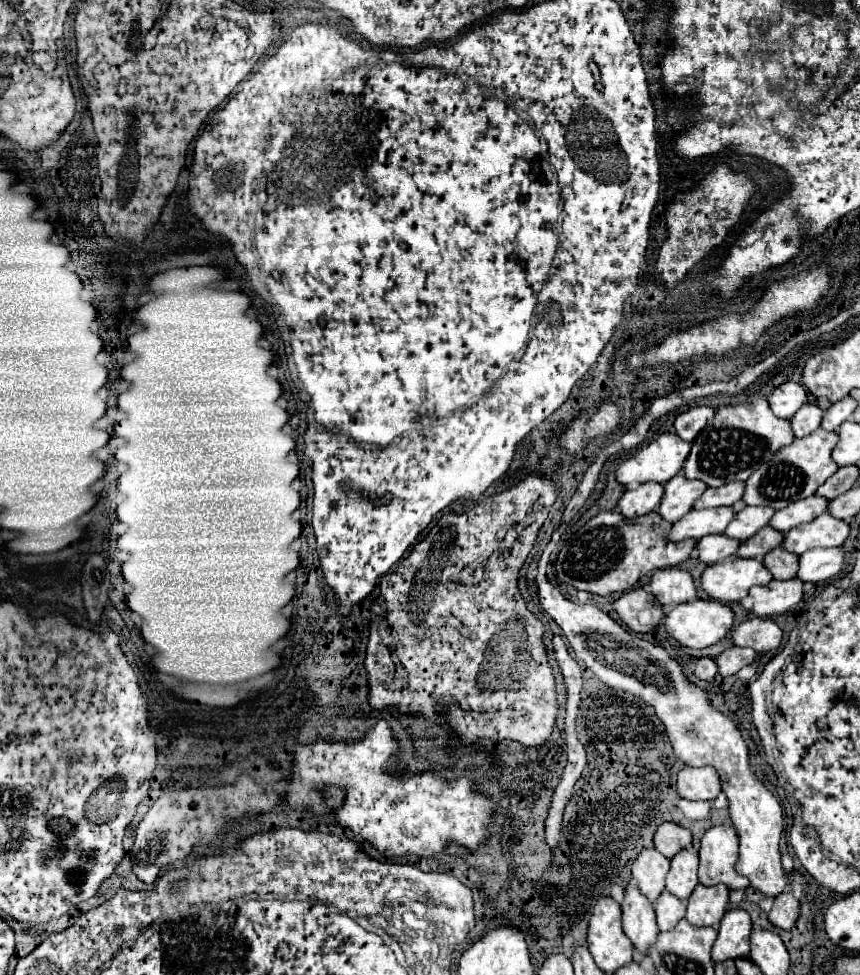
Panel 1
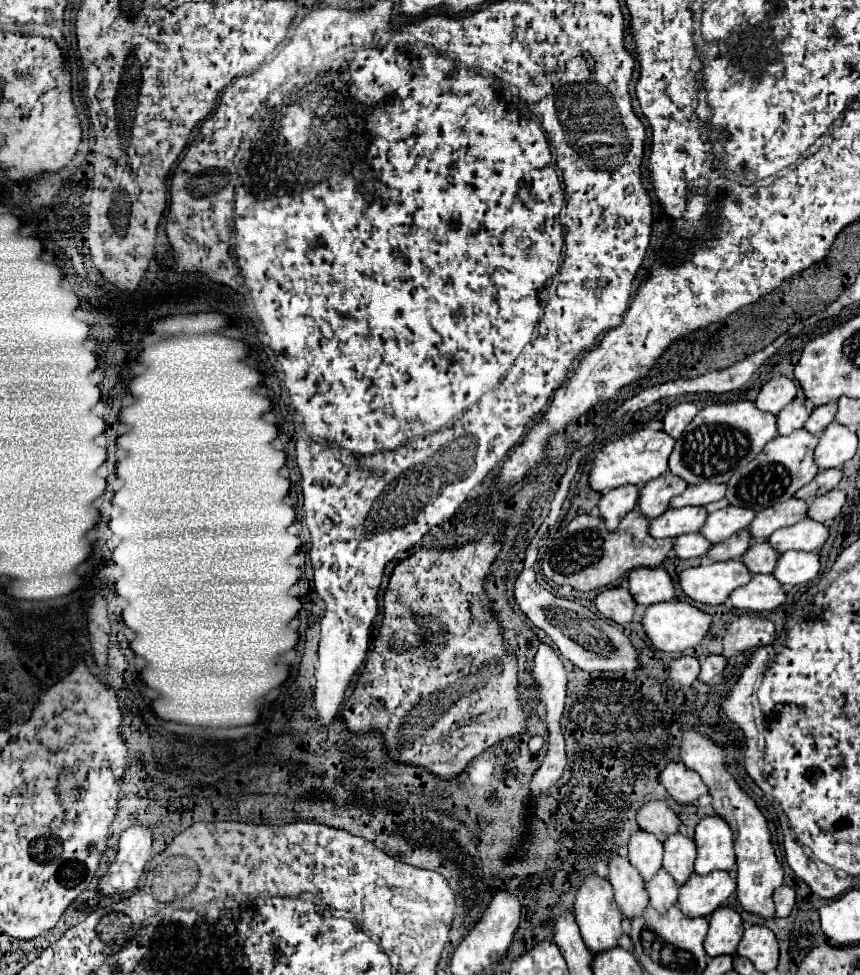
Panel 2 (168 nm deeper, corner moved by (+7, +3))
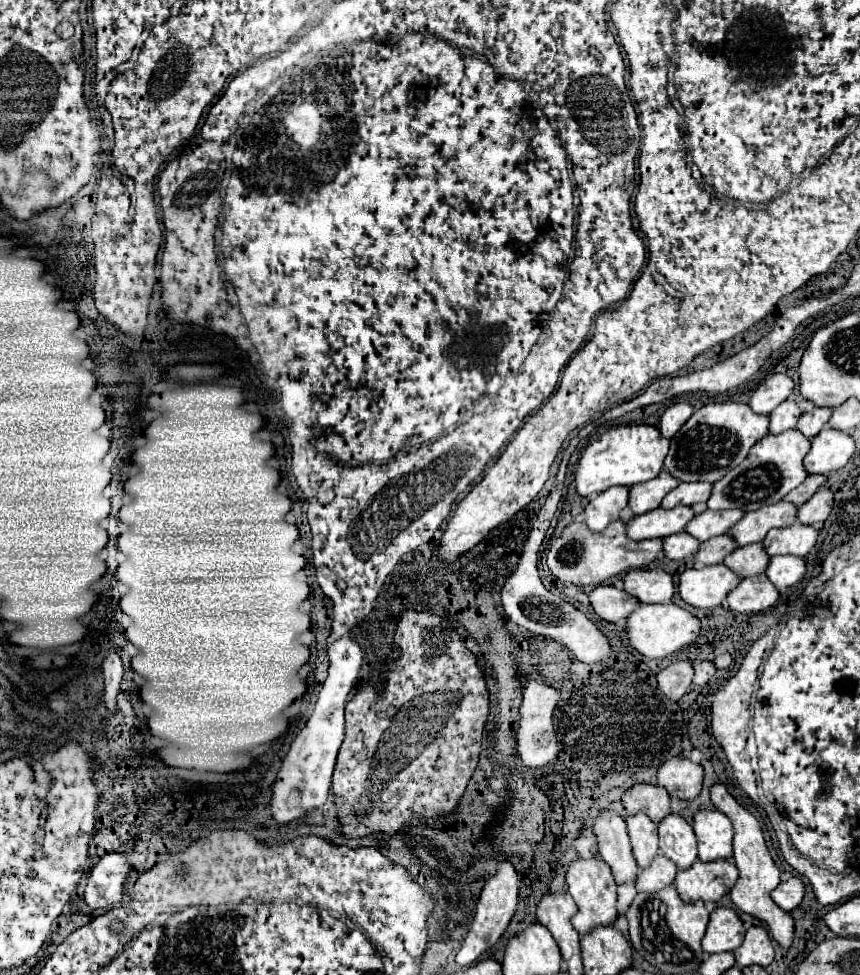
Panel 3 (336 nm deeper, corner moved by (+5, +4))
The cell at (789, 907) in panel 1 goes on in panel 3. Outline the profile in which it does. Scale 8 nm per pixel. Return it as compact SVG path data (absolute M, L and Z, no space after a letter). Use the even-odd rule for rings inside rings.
M792 877L788 881L782 881L774 891L772 891L772 899L778 907L782 907L784 911L792 911L800 905L804 897L804 883L798 877Z

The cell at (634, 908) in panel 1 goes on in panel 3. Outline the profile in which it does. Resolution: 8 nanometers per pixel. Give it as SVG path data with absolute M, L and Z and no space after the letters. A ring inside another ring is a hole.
M602 813L594 821L594 833L602 859L610 865L616 885L632 883L638 875L638 865L626 833L626 823L614 813Z

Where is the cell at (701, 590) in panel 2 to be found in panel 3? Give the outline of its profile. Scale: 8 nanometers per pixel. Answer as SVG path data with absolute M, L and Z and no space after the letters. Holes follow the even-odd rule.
M726 565L692 567L680 575L680 597L692 607L718 607L740 583L738 575Z

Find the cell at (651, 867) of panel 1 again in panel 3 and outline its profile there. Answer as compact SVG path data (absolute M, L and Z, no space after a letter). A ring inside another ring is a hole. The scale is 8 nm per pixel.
M640 813L630 815L626 823L628 823L628 835L630 835L630 843L632 843L632 851L638 861L638 867L646 869L654 861L654 857L660 853L658 851L658 829L650 821L650 817L640 815Z

